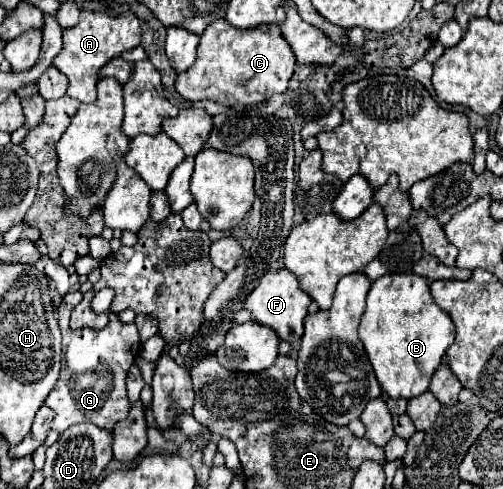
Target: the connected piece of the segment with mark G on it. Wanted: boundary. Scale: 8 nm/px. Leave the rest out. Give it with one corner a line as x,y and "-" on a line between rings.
74,291
64,295
58,307
58,323
62,331
62,371
56,387
50,391
46,405
56,411
52,429
62,433
76,423
94,423
102,429
114,429
114,425
128,417
130,399
126,393
126,373
134,365
140,351
140,335
134,323
122,323
116,315
110,317
106,329
78,329
72,331
68,321
72,309
82,301
82,293

